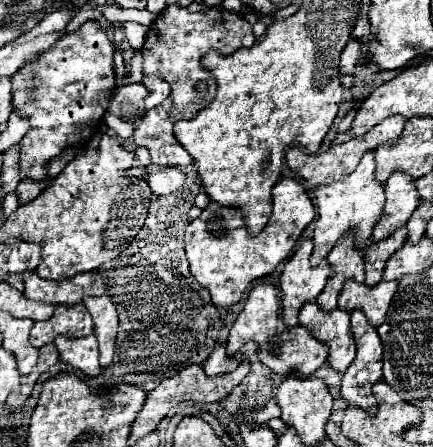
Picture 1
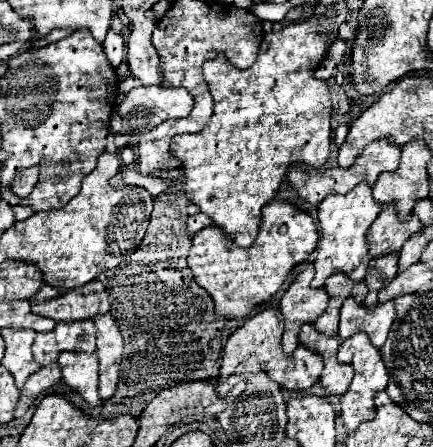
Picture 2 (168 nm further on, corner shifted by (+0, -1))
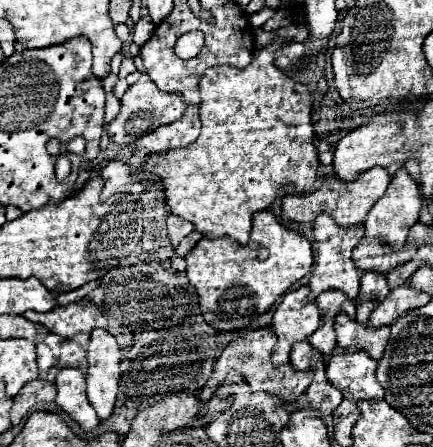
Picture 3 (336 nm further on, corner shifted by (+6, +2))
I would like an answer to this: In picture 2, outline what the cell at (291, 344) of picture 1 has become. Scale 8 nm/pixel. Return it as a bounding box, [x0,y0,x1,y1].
[220,308,324,390]

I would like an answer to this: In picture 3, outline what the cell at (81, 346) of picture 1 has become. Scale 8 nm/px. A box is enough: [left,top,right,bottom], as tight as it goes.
[56,369,98,429]

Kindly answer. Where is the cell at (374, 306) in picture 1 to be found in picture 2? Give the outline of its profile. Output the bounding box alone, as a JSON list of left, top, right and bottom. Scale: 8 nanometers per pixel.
[338,298,396,348]

